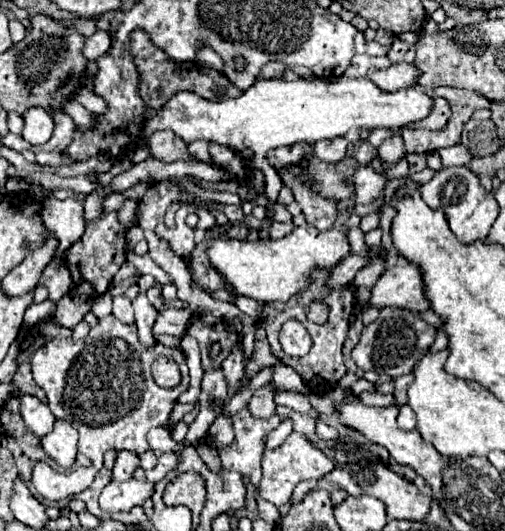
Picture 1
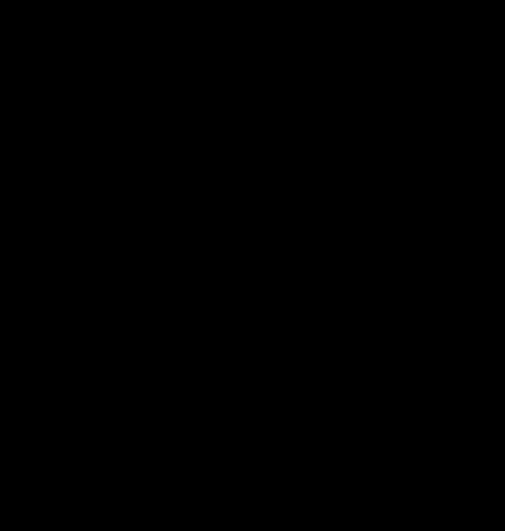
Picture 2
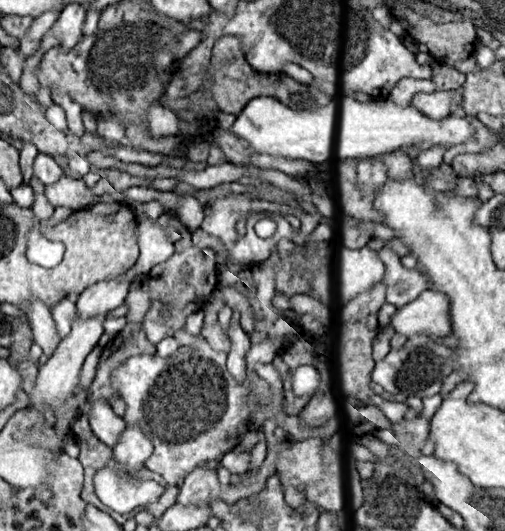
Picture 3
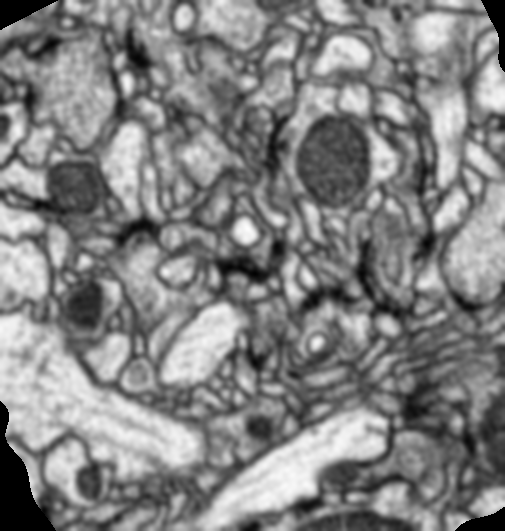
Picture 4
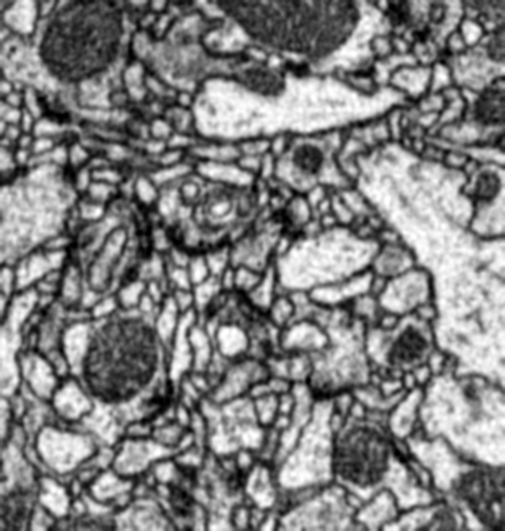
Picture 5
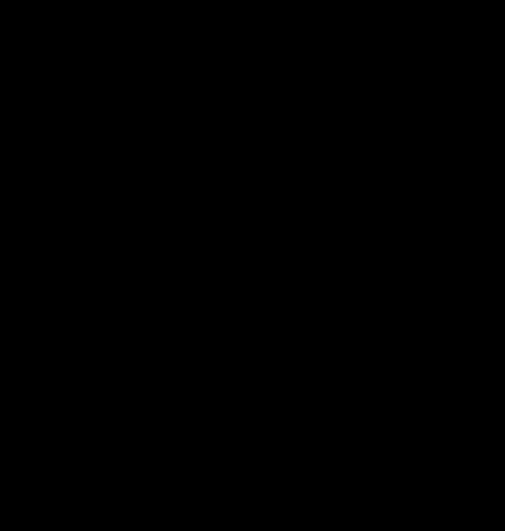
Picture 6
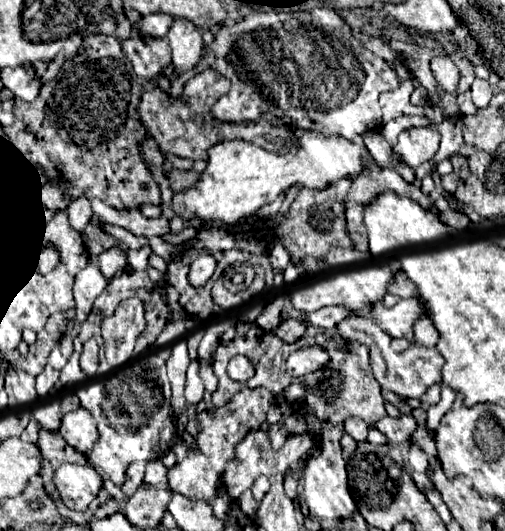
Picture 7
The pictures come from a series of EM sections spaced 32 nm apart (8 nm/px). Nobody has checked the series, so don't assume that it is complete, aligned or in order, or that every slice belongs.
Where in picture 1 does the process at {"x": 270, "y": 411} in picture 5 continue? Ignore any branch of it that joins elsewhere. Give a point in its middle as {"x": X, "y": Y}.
{"x": 262, "y": 406}

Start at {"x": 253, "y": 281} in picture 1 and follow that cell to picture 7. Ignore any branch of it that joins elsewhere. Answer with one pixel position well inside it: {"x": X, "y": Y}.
{"x": 345, "y": 283}

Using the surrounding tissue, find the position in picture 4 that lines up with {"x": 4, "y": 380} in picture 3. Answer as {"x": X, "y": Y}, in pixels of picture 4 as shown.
{"x": 494, "y": 96}

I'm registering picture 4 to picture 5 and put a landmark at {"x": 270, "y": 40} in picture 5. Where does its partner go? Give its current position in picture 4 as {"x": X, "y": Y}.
{"x": 348, "y": 515}

